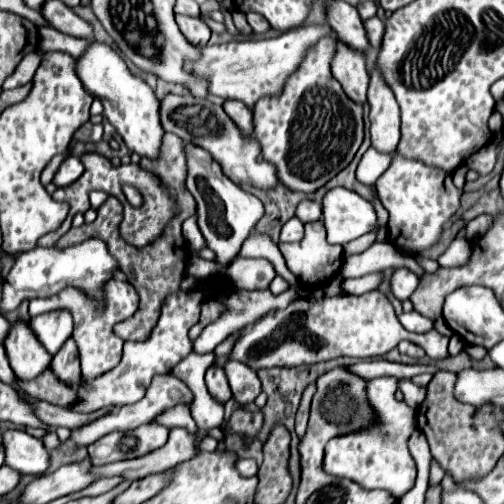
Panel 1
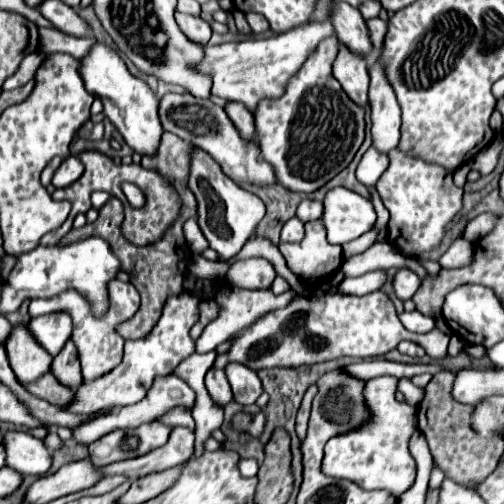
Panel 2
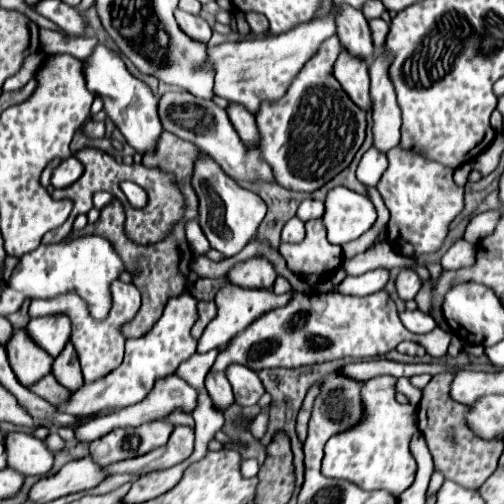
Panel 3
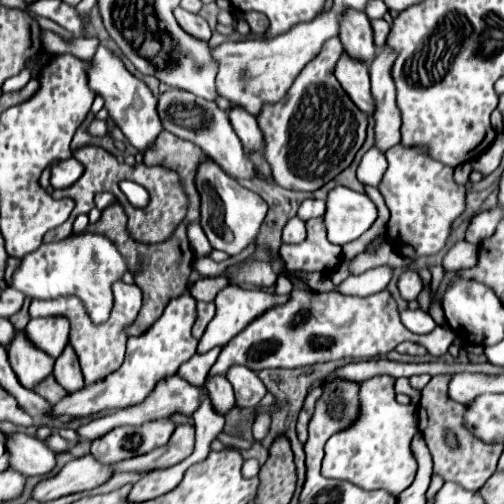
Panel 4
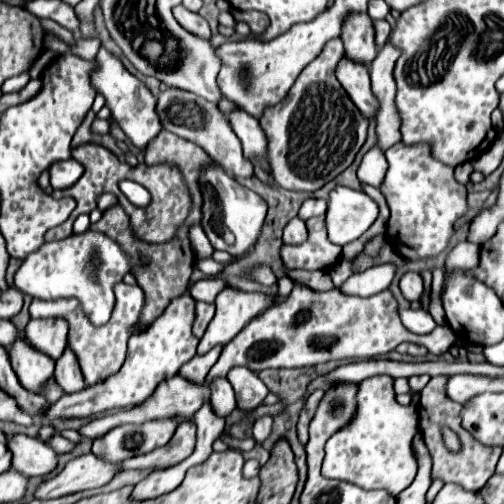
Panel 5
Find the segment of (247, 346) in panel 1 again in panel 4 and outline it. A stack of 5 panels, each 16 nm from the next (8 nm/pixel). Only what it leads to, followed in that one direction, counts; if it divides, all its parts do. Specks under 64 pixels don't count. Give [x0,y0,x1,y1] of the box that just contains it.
[208,288,456,376]

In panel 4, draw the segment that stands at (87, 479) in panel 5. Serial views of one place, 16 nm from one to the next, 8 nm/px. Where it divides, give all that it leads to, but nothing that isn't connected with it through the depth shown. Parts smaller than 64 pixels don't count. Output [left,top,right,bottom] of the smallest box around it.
[34,454,114,500]

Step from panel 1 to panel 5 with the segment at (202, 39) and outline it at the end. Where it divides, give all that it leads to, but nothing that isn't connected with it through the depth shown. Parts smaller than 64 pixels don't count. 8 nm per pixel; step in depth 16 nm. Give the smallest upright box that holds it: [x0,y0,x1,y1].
[172,4,210,38]

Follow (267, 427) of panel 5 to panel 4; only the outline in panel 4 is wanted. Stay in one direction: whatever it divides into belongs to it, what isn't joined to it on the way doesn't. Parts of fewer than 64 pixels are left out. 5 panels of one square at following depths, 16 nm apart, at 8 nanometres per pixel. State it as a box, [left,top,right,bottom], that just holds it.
[252,416,270,442]

